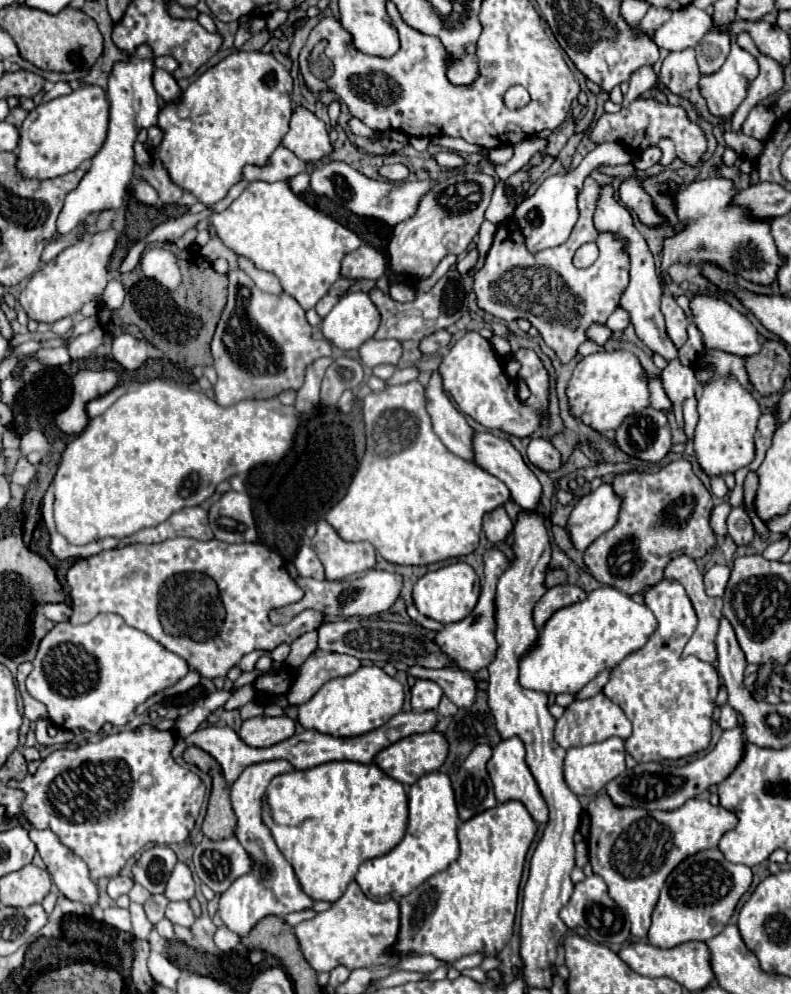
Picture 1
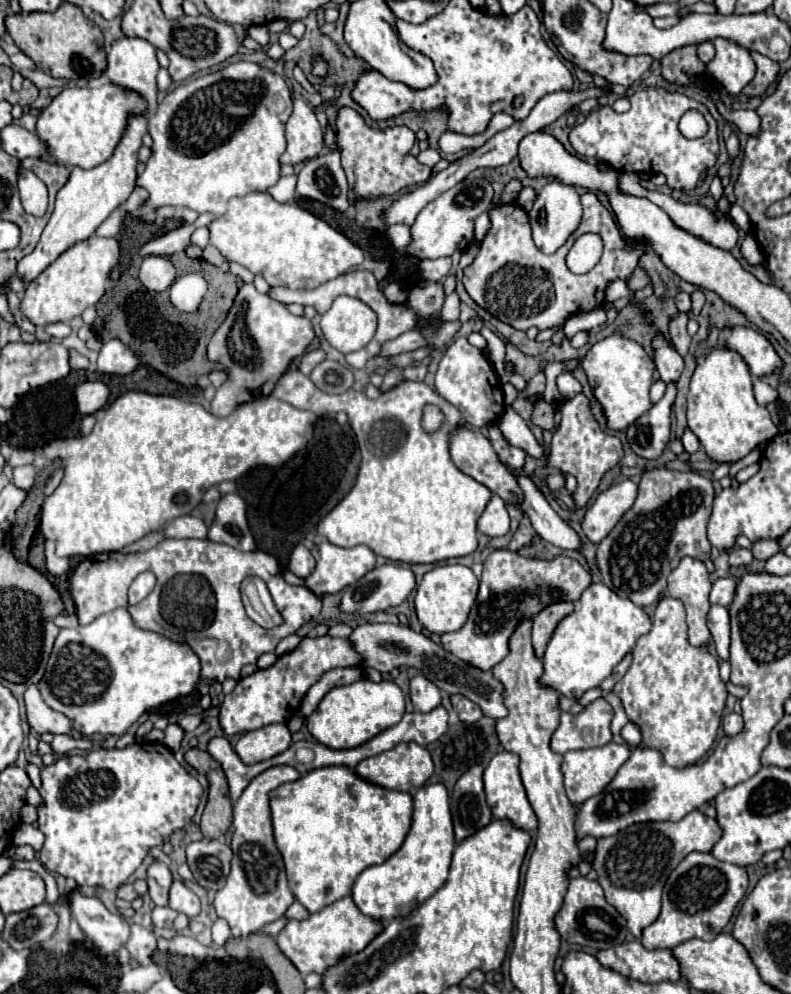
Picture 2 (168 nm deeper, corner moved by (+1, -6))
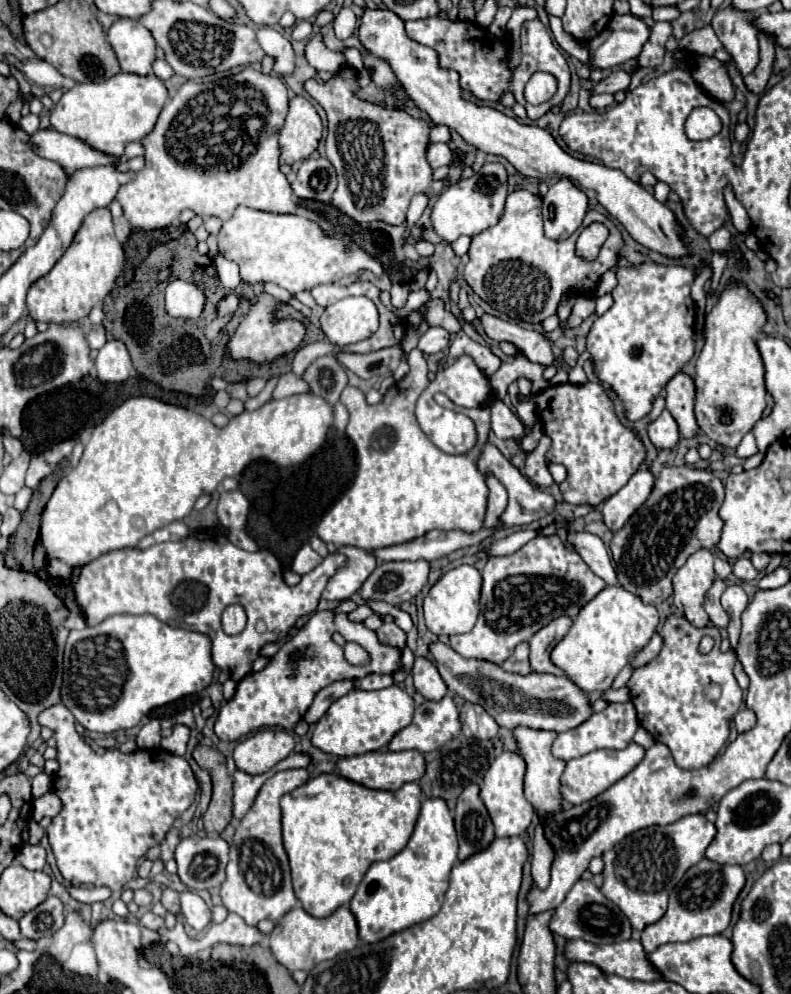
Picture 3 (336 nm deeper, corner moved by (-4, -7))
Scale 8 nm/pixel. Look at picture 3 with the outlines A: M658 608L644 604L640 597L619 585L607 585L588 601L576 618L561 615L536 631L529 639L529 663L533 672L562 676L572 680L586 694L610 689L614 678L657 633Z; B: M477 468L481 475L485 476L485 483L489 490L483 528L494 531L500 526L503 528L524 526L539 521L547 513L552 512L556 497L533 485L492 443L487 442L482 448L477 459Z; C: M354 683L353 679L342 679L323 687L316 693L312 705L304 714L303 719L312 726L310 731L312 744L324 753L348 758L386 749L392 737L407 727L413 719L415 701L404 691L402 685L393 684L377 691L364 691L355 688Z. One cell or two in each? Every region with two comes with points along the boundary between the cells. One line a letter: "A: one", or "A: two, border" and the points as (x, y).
A: two, border (573, 620), (569, 629), (551, 649), (550, 653), (550, 659), (563, 673)
B: two, border (485, 476), (488, 474), (492, 475), (506, 491), (507, 504), (500, 516), (501, 525)
C: two, border (354, 688), (338, 697), (316, 722), (311, 725)

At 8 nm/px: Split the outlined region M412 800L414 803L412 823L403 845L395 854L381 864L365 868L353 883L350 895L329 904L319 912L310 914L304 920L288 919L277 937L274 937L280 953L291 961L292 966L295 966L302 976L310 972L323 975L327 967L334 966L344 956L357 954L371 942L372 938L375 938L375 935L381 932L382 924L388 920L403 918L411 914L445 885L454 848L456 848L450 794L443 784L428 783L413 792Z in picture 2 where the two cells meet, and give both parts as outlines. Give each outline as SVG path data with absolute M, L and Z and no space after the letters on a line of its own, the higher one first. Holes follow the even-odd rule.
M428 783L413 792L412 800L412 823L403 845L385 862L365 868L350 893L360 912L381 924L411 914L445 885L456 848L450 794L445 786Z
M347 895L304 920L288 919L274 940L280 953L291 961L302 976L310 972L323 975L327 967L334 966L344 956L363 950L381 930L382 924L361 913L351 896Z

